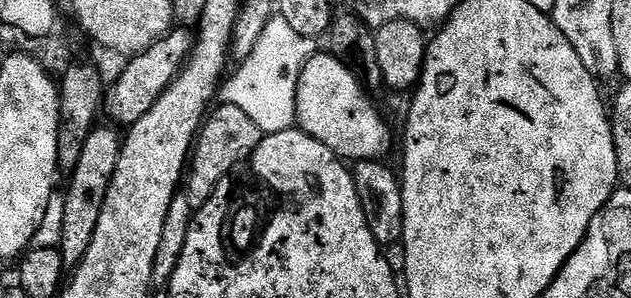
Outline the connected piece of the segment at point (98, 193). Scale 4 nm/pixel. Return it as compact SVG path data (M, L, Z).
M99 124L88 135L80 163L76 163L74 172L69 174L70 186L64 190L64 235L60 235L58 248L62 250L62 262L70 271L79 265L84 255L88 255L88 247L92 247L92 235L96 235L96 223L100 223L100 211L104 211L104 199L108 195L112 175L116 175L116 162L120 159L123 134L105 124Z

